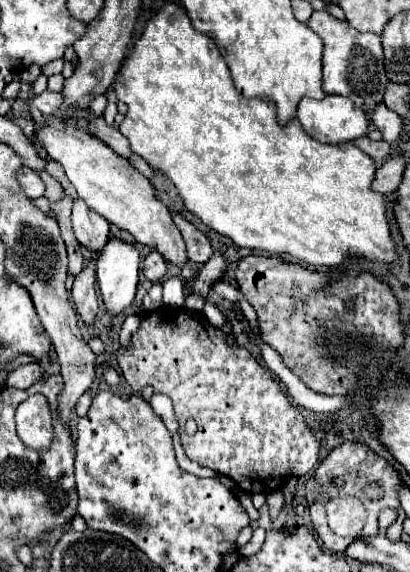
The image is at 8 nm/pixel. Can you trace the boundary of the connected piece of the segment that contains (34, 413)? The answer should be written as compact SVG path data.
M42 394L26 398L16 410L16 432L32 450L48 450L54 438L52 410Z

